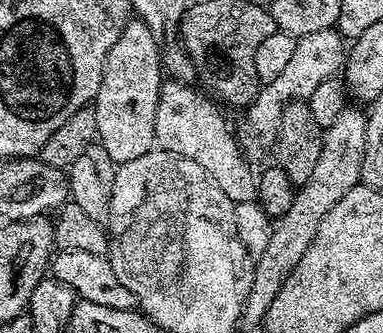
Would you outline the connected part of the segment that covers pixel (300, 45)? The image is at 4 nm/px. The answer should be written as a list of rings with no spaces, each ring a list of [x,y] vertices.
[[[335,27],[314,30],[314,34],[299,37],[294,46],[294,55],[282,69],[278,78],[267,81],[257,91],[251,104],[247,105],[248,132],[260,140],[275,141],[280,131],[280,112],[289,102],[304,102],[321,83],[333,79],[343,69],[346,59],[346,41]]]

